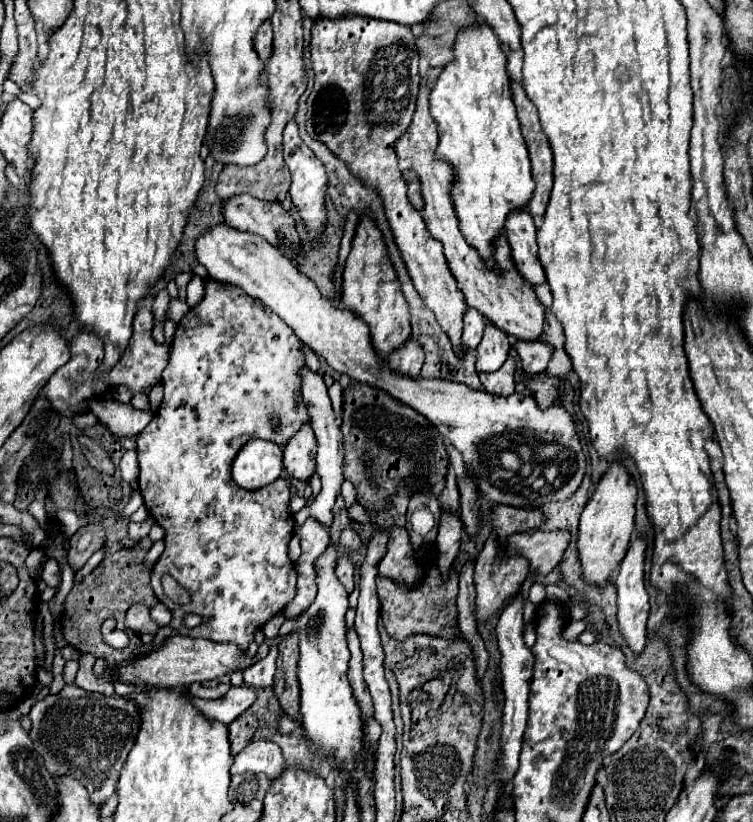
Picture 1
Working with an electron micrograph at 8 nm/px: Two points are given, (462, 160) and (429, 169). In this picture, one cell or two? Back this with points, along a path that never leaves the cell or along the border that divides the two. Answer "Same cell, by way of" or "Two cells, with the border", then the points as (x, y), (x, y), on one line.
Two cells, with the border (439, 138), (439, 145), (435, 150), (434, 159), (436, 161), (447, 161), (447, 164), (452, 165), (454, 183), (452, 183), (452, 190), (450, 192)

